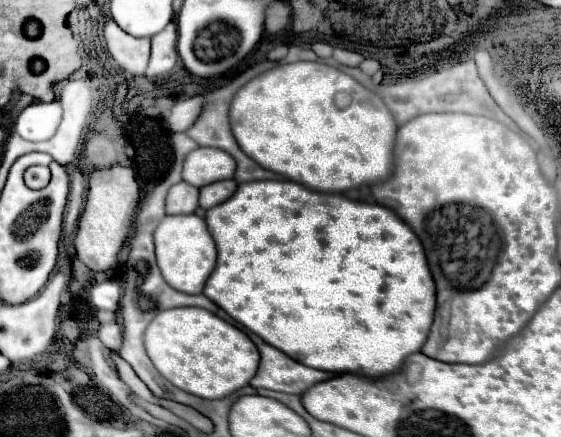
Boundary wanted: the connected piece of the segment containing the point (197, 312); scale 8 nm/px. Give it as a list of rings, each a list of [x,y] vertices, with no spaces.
[[[201,307],[161,311],[145,329],[145,349],[155,369],[175,387],[203,397],[221,399],[245,387],[259,367],[259,351],[235,325]]]

